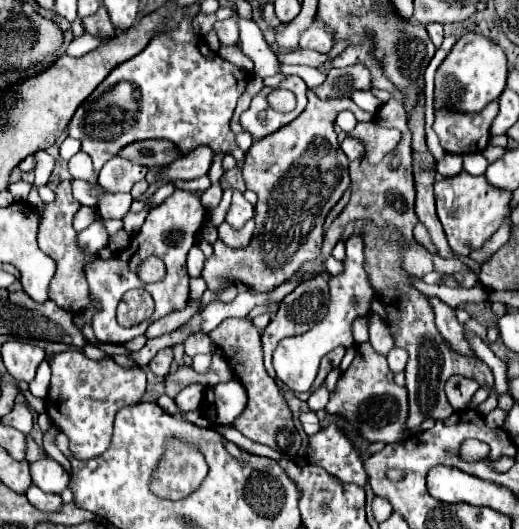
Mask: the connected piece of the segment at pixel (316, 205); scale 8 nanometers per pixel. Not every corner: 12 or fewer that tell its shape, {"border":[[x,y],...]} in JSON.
{"border":[[320,100],[254,142],[244,180],[256,232],[206,260],[210,290],[272,292],[322,244],[350,186],[334,120]]}

